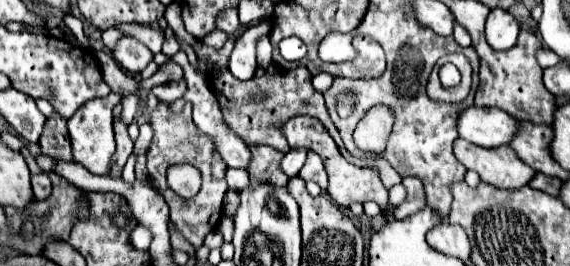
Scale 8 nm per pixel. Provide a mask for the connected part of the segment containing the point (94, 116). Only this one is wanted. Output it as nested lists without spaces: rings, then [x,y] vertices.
[[[109,93],[105,99],[95,99],[91,103],[85,103],[69,121],[69,135],[73,145],[73,161],[81,163],[87,171],[95,175],[109,175],[111,171],[111,157],[115,153],[115,139],[113,139],[113,107],[121,103],[119,93]]]

